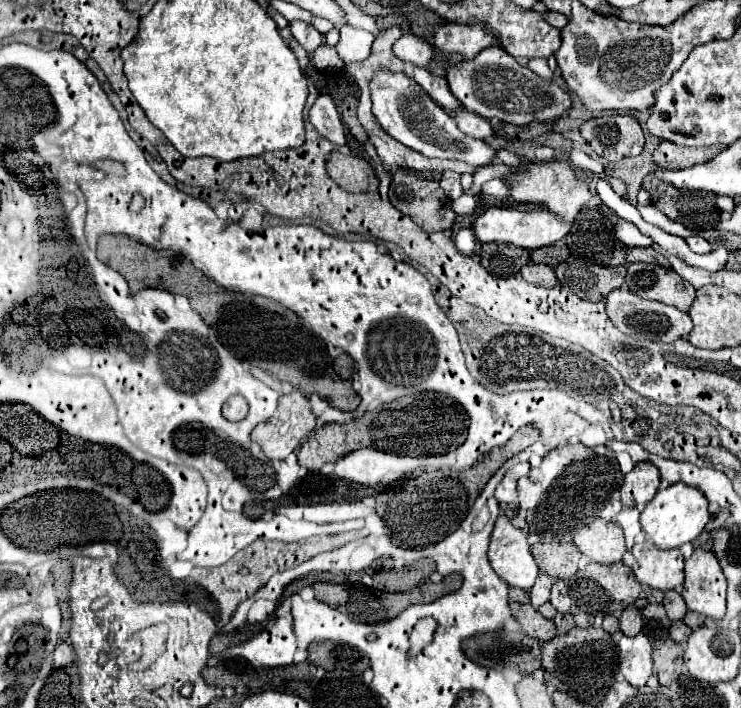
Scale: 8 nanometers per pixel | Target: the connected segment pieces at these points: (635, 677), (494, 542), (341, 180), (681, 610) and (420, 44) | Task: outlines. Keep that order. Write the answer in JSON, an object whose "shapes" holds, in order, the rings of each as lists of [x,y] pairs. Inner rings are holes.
{"shapes":[[[[645,634],[621,636],[619,640],[619,668],[629,684],[645,686],[647,678],[653,674],[651,664],[651,644]]],[[[499,516],[491,534],[489,562],[497,576],[509,586],[529,590],[537,578],[537,564],[527,534],[517,530],[507,516]]],[[[337,150],[327,160],[327,174],[347,192],[369,192],[379,186],[373,168],[363,158],[345,156]]],[[[669,590],[669,592],[665,592],[663,606],[665,606],[665,610],[667,610],[669,620],[683,620],[683,616],[685,616],[685,612],[687,612],[685,600],[681,598],[681,594],[679,594],[677,590]]],[[[403,34],[393,46],[393,52],[399,60],[413,66],[427,66],[429,60],[433,58],[433,48],[413,34]]]]}

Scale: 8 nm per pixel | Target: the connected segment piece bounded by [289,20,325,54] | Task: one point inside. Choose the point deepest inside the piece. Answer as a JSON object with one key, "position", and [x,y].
{"position":[303,32]}

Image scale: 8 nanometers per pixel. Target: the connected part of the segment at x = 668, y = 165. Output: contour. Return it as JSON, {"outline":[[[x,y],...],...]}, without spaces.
{"outline":[[[661,142],[653,152],[653,162],[665,170],[681,170],[717,156],[725,146],[713,148],[679,148],[671,142]]]}

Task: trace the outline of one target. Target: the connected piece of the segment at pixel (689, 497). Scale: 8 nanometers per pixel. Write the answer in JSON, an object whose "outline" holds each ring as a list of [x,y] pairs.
{"outline":[[[681,482],[671,484],[667,488],[661,488],[645,506],[645,510],[641,512],[641,526],[659,548],[679,548],[685,542],[693,542],[711,520],[707,504],[709,502],[705,500],[705,494],[697,492],[697,488]]]}

